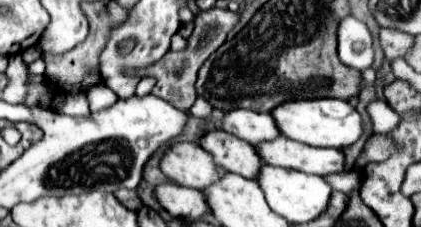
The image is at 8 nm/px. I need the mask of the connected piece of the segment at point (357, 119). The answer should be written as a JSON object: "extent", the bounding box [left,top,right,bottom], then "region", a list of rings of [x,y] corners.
{"extent":[271,99,363,147],"region":[[[307,99],[307,101],[287,101],[281,103],[271,111],[277,129],[293,139],[301,141],[311,147],[349,147],[355,143],[363,133],[361,115],[355,111],[353,105],[341,101],[341,99]]]}

